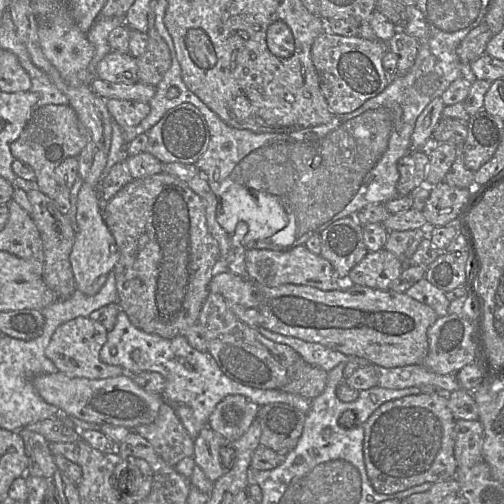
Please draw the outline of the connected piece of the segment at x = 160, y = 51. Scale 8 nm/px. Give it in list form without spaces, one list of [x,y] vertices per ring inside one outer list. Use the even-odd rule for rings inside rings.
[[[155,27],[147,31],[148,43],[145,52],[135,58],[138,68],[138,82],[157,86],[171,66],[171,56],[167,44]]]

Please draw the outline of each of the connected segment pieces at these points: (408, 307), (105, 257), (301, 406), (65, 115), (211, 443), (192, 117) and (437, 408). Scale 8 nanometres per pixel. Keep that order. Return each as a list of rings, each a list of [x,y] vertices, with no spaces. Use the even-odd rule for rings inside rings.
[[[256,284],[260,327],[272,332],[321,344],[347,356],[367,359],[384,368],[422,365],[428,354],[427,330],[438,319],[435,311],[403,292],[380,290],[362,285],[345,289],[321,290],[306,285],[284,284],[268,287]]]
[[[86,182],[81,185],[75,217],[76,234],[69,256],[76,289],[85,295],[92,296],[99,292],[105,284],[109,273],[118,262],[120,253],[115,238],[103,219],[102,201],[99,187]]]
[[[122,310],[117,315],[114,328],[107,334],[107,341],[100,351],[100,359],[105,364],[121,366],[126,372],[124,375],[136,375],[145,371],[160,373],[166,381],[164,401],[172,407],[177,404],[191,407],[196,419],[202,423],[208,422],[216,405],[228,395],[245,396],[258,406],[285,403],[305,414],[311,406],[311,400],[300,395],[282,390],[251,388],[231,380],[220,370],[209,352],[200,352],[192,348],[184,336],[165,339],[146,333],[135,327]],[[136,350],[140,351],[138,362],[132,358],[132,353]]]
[[[47,104],[35,108],[20,136],[11,142],[9,147],[16,160],[28,164],[33,169],[36,188],[53,200],[60,188],[55,168],[66,158],[77,157],[86,143],[87,136],[73,108],[69,104]]]
[[[208,425],[205,426],[194,440],[194,460],[211,482],[216,482],[231,468],[234,460],[232,442],[217,434]],[[226,447],[229,447],[226,449]],[[221,448],[231,455],[232,464],[223,466],[220,462]]]
[[[183,103],[168,111],[148,132],[146,152],[151,153],[161,163],[195,164],[206,151],[210,132],[202,113],[192,104]]]
[[[437,394],[405,396],[378,407],[364,425],[363,441],[366,473],[374,490],[394,494],[426,482],[455,478],[454,425],[448,399]]]

